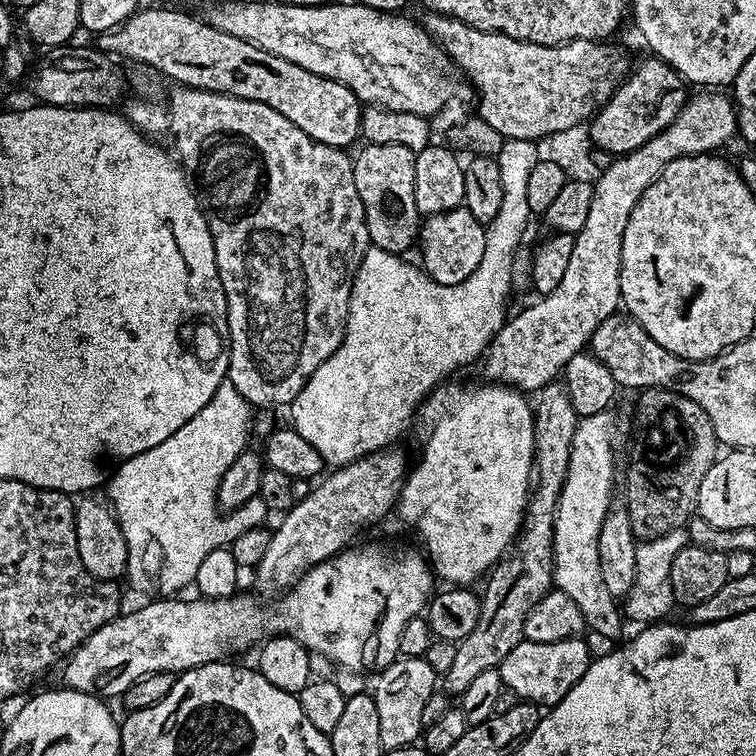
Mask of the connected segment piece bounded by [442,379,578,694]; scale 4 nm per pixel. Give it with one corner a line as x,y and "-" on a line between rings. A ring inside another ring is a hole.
559,379
552,380
534,393
532,414
534,416
534,446
536,449
532,459
532,486
528,493
528,504
524,511
523,524
510,551
490,573
492,581
489,582
488,589
482,592
478,626
474,626
474,630
470,630
470,634
466,634
466,638
457,643
454,663
450,666
450,670
442,673
442,688
448,694
464,692
466,686
470,686
470,682
474,682
474,678
478,678
478,674
491,668
500,667
502,658
506,658
506,654
510,654
510,650
514,650
514,646
518,646
521,640
525,639
523,627
526,625
527,615
530,614
531,608
538,603
542,590
549,587
552,579
552,571
554,570
552,543
555,536
556,507
570,466
570,454
578,417
574,410
574,402
570,402
568,388

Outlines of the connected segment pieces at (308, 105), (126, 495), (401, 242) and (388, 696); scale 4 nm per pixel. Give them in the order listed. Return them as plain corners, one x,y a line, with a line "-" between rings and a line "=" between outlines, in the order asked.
141,7
121,28
99,33
95,37
95,47
105,54
136,60
132,62
147,66
153,72
160,73
161,77
169,81
172,79
172,82
185,88
201,88
203,92
221,92
227,96
262,102
278,110
282,118
290,118
290,122
294,122
298,130
331,148
344,150
349,147
347,144
358,140
362,105
349,88
325,76
310,74
310,70
302,70
302,66
286,62
286,58
278,58
278,54
270,54
258,46
250,46
250,42
242,42
242,38
234,38
234,34
222,34
222,30
214,30
214,26
203,19
195,20
187,11
179,11
175,12
172,8
=
226,378
214,390
214,398
182,426
182,430
174,430
166,442
158,442
151,450
142,454
134,454
134,458
124,460
111,473
107,481
107,499
110,501
112,513
120,523
122,538
126,538
126,550
128,551
128,571
126,580
129,580
140,592
145,592
148,598
172,598
184,587
191,585
198,574
198,568
206,559
206,554
212,550
225,547
229,542
238,538
251,528
261,527
265,523
266,509
263,502
257,498
246,506
248,520
239,520
239,515
224,514
216,503
216,491
222,482
222,476
245,451
250,436
250,405
242,394
=
369,144
353,159
354,184
363,202
368,238
375,248
403,255
419,237
420,215
414,197
416,153
406,146
=
401,657
392,661
387,668
381,669
376,679
378,680
376,682
376,688
372,690
372,695
375,698
375,706
378,709
379,742
381,748
387,752
392,749
400,749
413,745
423,733
421,726
422,709
424,709
428,698
430,698
437,687
438,674
423,657

